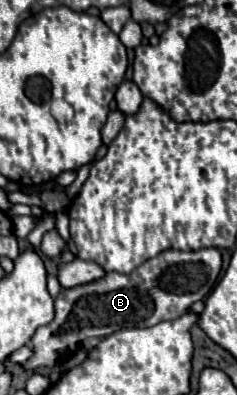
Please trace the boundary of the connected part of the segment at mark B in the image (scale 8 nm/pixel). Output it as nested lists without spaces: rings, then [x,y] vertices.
[[[203,248],[197,252],[165,250],[131,274],[109,272],[103,280],[61,290],[55,298],[55,318],[47,326],[41,326],[31,338],[33,356],[23,368],[27,372],[51,370],[57,358],[65,356],[67,350],[73,350],[73,346],[85,338],[105,338],[121,328],[149,328],[163,320],[181,318],[193,302],[203,300],[213,290],[221,264],[221,252],[217,248]]]

